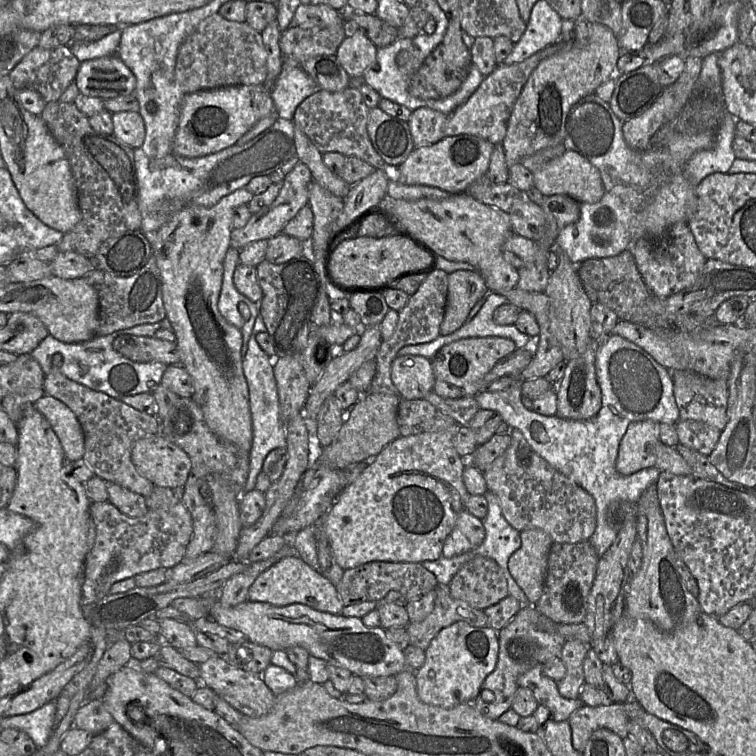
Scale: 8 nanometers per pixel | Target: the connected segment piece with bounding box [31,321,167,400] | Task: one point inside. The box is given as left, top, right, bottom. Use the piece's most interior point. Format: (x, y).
(95, 364)

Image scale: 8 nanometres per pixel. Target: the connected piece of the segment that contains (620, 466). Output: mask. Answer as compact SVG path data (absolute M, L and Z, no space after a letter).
M654 421L632 422L621 442L616 459L616 470L627 476L642 469L656 467L660 424Z

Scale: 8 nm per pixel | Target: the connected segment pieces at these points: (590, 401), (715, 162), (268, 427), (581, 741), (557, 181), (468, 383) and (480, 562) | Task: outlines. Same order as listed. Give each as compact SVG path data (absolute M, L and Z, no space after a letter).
M595 342L581 356L567 361L561 382L554 386L557 393L557 413L563 419L586 420L598 414L602 407L602 394L596 378L596 352L600 342Z
M726 112L714 145L698 151L684 164L683 172L692 185L696 186L711 174L729 171L736 159L732 147L736 135L735 125L736 117Z
M258 315L248 341L248 350L243 356L242 366L249 387L249 400L252 418L253 440L250 451L249 474L244 491L256 490L257 475L261 473L266 456L276 448L286 448L285 422L281 416L278 389L274 375L273 359L267 355L256 340L260 332L267 332L263 318Z
M632 696L630 700L626 702L612 702L608 705L594 707L583 704L580 708L573 711L568 719L572 731L572 745L574 749L582 753L590 735L598 728L607 728L624 739L629 735L628 724L630 720L635 720L644 728L646 728L655 737L659 746L666 752L668 752L669 748L664 744L663 732L667 729L677 730L689 738L689 747L685 752L682 753L700 752L703 745L705 745L705 743L690 730L687 730L676 724L672 724L645 710L639 701Z
M573 151L545 163L533 173L533 179L544 196L567 195L578 203L597 203L605 192L599 170Z
M503 337L464 338L442 347L432 360L432 368L437 380L453 384L459 388L469 388L482 380L498 361L517 349L514 341Z
M483 556L465 563L453 576L449 588L453 598L479 610L485 610L510 595L500 566L495 560Z

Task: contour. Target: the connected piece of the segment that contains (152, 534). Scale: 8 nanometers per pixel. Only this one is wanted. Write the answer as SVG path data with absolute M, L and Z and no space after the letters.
M108 500L94 502L90 506L90 515L95 527L95 541L85 560L82 596L85 602L91 603L109 595L115 582L180 563L193 532L191 514L181 500L165 509L148 509L141 517L123 514Z

